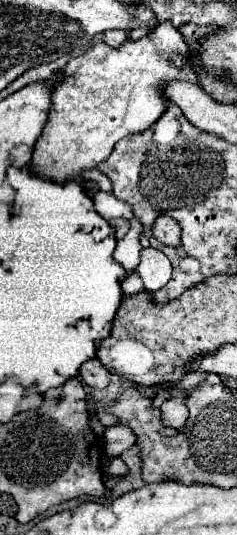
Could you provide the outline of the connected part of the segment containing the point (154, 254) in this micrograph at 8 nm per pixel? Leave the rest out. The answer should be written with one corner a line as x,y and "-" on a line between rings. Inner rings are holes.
154,247
142,249
140,265
138,265
136,273
142,279
146,291
162,289
170,281
170,271
172,271
170,261
162,251
158,251

